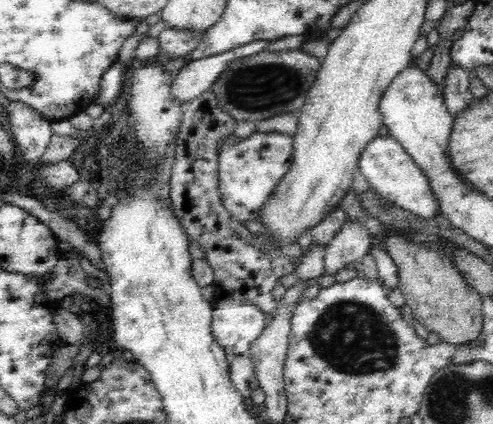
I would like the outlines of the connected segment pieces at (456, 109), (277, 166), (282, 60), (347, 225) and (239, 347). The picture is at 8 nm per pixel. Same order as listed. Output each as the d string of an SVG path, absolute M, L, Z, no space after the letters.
M451 61L446 76L444 76L444 88L442 90L445 98L445 105L453 117L460 113L466 105L476 99L474 95L470 93L470 77L467 69Z
M254 132L242 139L235 139L232 134L224 136L218 150L218 188L222 204L230 213L231 220L246 226L254 221L257 208L265 203L280 179L290 170L292 160L292 136L278 132Z
M298 50L270 52L234 60L214 82L212 92L216 105L228 111L234 120L255 121L285 112L298 112L316 80L321 62L315 56Z
M363 216L356 221L346 220L326 247L323 274L334 276L349 262L361 260L374 243L368 236Z
M225 297L213 308L213 339L226 352L230 363L234 357L248 354L252 343L262 335L268 321L256 305L244 300Z

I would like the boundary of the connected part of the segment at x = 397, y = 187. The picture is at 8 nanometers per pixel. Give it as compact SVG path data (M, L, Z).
M378 135L362 151L357 167L371 188L396 206L413 212L422 220L434 220L440 216L439 200L432 191L430 181L396 139Z

